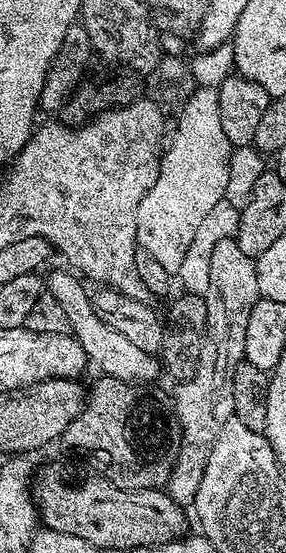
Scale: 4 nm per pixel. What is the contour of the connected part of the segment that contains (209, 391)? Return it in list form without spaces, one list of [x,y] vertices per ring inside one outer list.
[[[236,238],[219,241],[219,244],[215,245],[214,252],[211,253],[207,293],[204,296],[207,318],[200,341],[199,366],[193,378],[174,386],[173,413],[176,418],[179,418],[181,425],[181,444],[175,451],[175,464],[167,484],[167,492],[177,504],[184,507],[192,506],[195,493],[198,492],[199,483],[202,481],[205,458],[209,456],[209,450],[213,448],[213,440],[217,439],[223,425],[229,419],[234,418],[235,397],[232,392],[232,378],[235,367],[244,360],[245,334],[249,314],[255,303],[261,298],[258,289],[256,260],[239,248]]]

